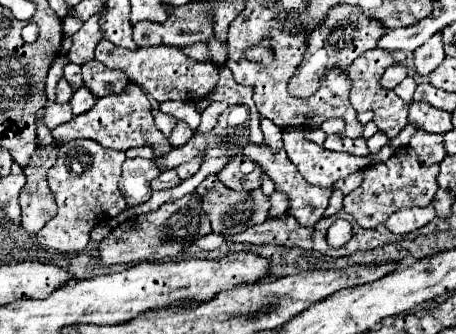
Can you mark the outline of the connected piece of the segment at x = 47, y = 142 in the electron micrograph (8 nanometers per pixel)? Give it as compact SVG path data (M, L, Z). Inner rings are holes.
M42 106L38 110L38 120L36 120L36 126L38 126L38 146L52 146L54 144L54 138L50 136L50 128L46 126L44 122L44 112L46 112L46 106Z

